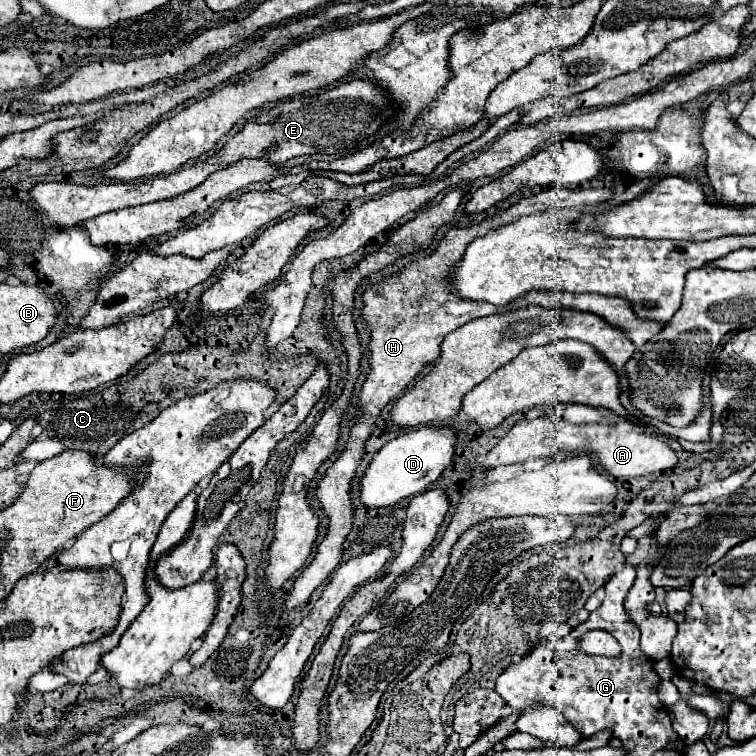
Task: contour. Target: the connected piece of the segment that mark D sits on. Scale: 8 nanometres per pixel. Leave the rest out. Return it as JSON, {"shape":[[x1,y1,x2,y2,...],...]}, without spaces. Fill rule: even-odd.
{"shape":[[421,426,397,436,373,454,359,484,359,502,365,508,381,508,393,506,403,498,425,492,427,486,435,482,441,476,441,472,449,466,453,458,453,446,455,432,449,428]]}

